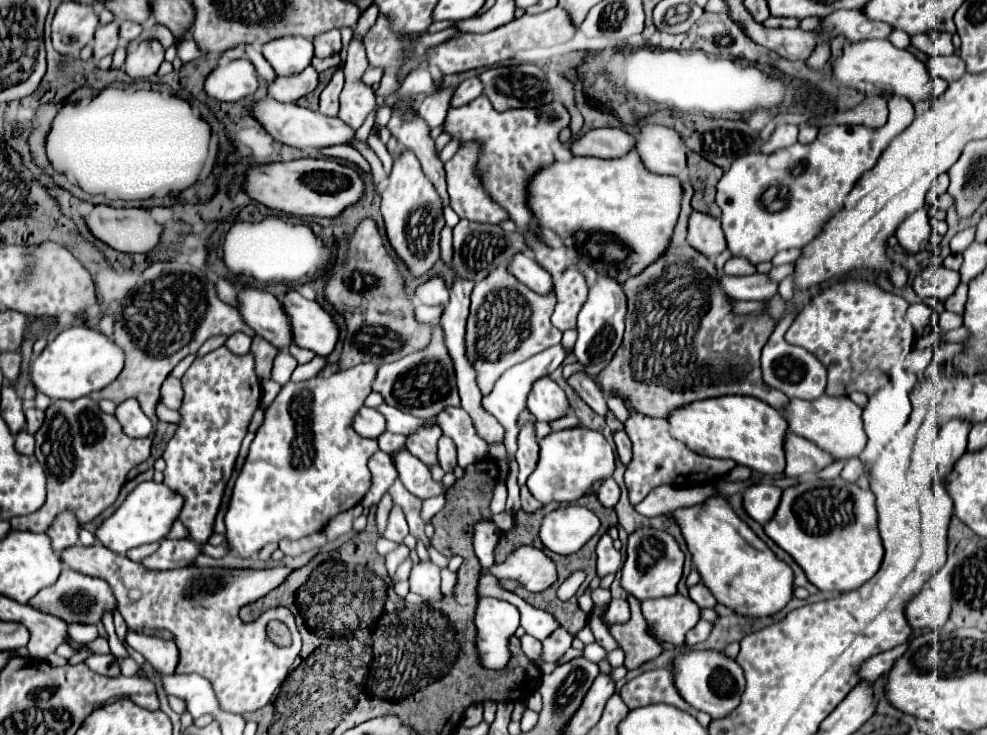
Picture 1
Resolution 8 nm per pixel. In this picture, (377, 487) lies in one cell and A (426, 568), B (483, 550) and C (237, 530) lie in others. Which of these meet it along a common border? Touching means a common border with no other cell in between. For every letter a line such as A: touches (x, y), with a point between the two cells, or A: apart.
A: apart
B: apart
C: touches (370, 476)

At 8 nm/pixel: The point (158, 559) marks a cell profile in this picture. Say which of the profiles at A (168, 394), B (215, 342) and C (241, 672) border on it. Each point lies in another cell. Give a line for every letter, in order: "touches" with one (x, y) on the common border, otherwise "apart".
A: touches (183, 392)
B: touches (210, 351)
C: touches (165, 570)

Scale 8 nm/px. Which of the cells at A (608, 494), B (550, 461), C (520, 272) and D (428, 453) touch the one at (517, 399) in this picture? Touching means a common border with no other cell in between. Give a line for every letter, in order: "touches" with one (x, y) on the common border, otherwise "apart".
A: apart
B: apart
C: apart
D: apart

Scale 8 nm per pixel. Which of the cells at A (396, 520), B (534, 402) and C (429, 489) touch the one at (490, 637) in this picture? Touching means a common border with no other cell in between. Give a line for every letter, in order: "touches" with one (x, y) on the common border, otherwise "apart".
A: apart
B: apart
C: apart

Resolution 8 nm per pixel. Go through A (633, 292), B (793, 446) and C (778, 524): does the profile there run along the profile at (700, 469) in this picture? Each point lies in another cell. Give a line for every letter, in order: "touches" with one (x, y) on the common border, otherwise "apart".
A: touches (647, 416)
B: apart
C: apart

